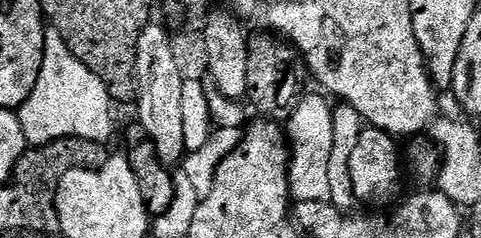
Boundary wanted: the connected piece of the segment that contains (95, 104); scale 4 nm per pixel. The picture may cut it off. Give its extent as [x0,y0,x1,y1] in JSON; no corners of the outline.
[18,28,114,147]

